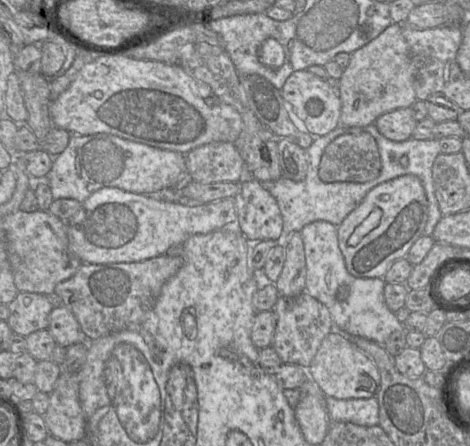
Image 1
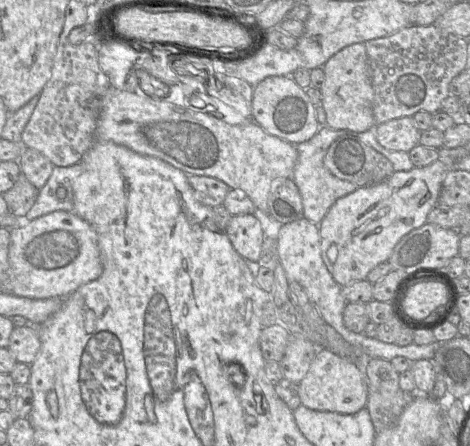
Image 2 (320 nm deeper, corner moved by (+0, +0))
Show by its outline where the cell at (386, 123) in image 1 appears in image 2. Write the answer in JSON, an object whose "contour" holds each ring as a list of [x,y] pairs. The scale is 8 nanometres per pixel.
{"contour":[[[402,117],[376,125],[374,128],[378,142],[391,151],[410,152],[420,144],[421,131],[413,117]]]}

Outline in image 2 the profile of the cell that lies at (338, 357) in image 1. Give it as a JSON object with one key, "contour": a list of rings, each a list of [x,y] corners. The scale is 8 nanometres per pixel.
{"contour":[[[318,349],[306,376],[298,383],[301,405],[317,411],[354,414],[366,407],[368,383],[366,374],[351,361],[329,349]]]}

